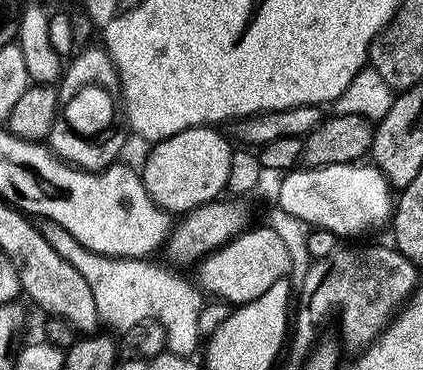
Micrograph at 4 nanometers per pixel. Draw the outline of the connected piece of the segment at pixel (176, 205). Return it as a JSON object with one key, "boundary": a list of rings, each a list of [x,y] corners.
{"boundary":[[[213,125],[193,126],[184,132],[176,132],[168,136],[162,142],[155,142],[150,147],[150,155],[140,167],[140,177],[148,196],[161,210],[165,210],[174,216],[181,216],[188,210],[194,210],[197,206],[203,206],[206,202],[215,201],[218,193],[226,190],[228,170],[232,146],[226,143],[222,134],[217,134]]]}

